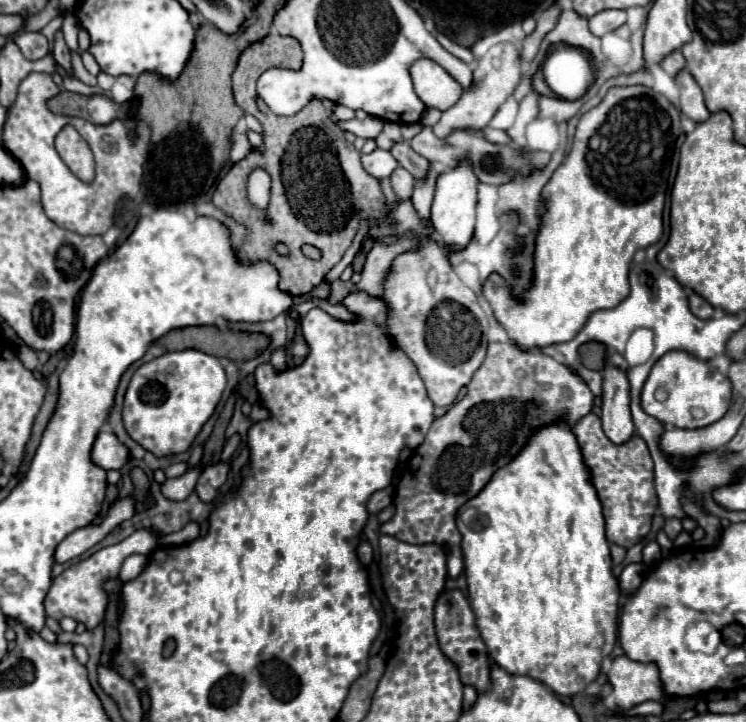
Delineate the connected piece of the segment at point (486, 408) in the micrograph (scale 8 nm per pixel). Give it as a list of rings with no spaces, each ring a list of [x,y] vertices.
[[[507,339],[506,342],[502,343],[489,343],[489,347],[487,347],[487,357],[485,357],[483,365],[475,371],[471,383],[467,385],[467,395],[465,395],[461,401],[457,401],[441,419],[437,419],[437,421],[431,425],[431,429],[429,429],[425,441],[421,443],[421,447],[415,449],[415,453],[413,453],[413,457],[411,457],[411,461],[409,461],[409,469],[405,469],[405,473],[403,473],[399,485],[397,485],[397,493],[395,493],[395,507],[397,507],[397,511],[395,511],[395,515],[393,515],[391,521],[387,521],[387,523],[381,525],[381,533],[393,535],[393,537],[397,537],[397,539],[401,539],[401,541],[405,541],[405,543],[415,543],[415,545],[421,545],[421,543],[437,543],[437,545],[447,547],[449,575],[451,575],[451,577],[457,577],[457,575],[463,571],[461,533],[459,533],[459,529],[457,529],[457,525],[455,525],[455,515],[457,515],[459,507],[465,505],[469,499],[473,499],[473,497],[489,483],[489,479],[493,477],[493,473],[495,473],[497,469],[501,469],[501,467],[505,467],[507,463],[511,463],[511,461],[515,459],[515,455],[527,445],[529,437],[531,437],[537,429],[541,429],[541,427],[545,427],[545,425],[551,425],[551,423],[559,423],[559,421],[563,421],[563,423],[567,423],[567,425],[575,425],[581,417],[585,417],[585,415],[591,411],[591,405],[593,405],[593,393],[591,393],[591,389],[589,389],[587,383],[585,383],[573,369],[569,369],[567,365],[555,361],[555,359],[549,357],[549,355],[543,355],[541,351],[528,350],[525,347],[521,347],[511,339]]]

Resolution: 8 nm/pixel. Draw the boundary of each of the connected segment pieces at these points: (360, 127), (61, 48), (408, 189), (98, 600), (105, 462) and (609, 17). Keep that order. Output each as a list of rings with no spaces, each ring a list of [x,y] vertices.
[[[367,117],[363,121],[359,119],[353,119],[353,121],[339,121],[337,123],[343,131],[351,131],[355,133],[357,137],[363,137],[363,139],[377,139],[377,135],[381,133],[383,129],[383,121],[381,119],[373,119],[373,117]]]
[[[57,31],[55,33],[55,45],[53,45],[53,57],[57,59],[57,63],[69,73],[73,75],[71,71],[71,59],[69,59],[69,47],[65,45],[65,39],[63,39],[63,31]]]
[[[397,167],[393,171],[391,183],[393,183],[393,191],[395,191],[397,197],[401,197],[401,199],[411,197],[411,193],[413,193],[413,177],[403,167]]]
[[[141,529],[141,531],[135,531],[131,537],[127,537],[125,541],[111,545],[111,547],[103,547],[101,551],[93,553],[89,559],[67,567],[59,577],[53,579],[53,585],[45,597],[47,617],[51,617],[51,619],[71,617],[77,623],[87,625],[87,629],[95,629],[105,619],[105,611],[109,605],[109,595],[103,587],[105,581],[115,579],[119,575],[119,569],[129,555],[133,555],[133,553],[151,555],[155,551],[155,547],[157,547],[157,537],[151,535],[149,531]]]
[[[101,429],[97,433],[93,449],[91,449],[93,463],[97,463],[105,471],[109,471],[109,469],[121,469],[125,465],[127,457],[129,457],[127,447],[121,445],[117,441],[117,437],[113,433],[109,433],[109,429]]]
[[[601,11],[589,19],[589,31],[593,31],[593,35],[597,37],[603,37],[605,33],[621,27],[625,19],[627,19],[625,11]]]

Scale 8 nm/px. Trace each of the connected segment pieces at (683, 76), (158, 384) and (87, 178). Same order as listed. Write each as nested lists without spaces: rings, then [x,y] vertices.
[[[683,69],[677,79],[675,79],[679,91],[681,91],[681,103],[679,103],[679,109],[683,113],[683,117],[691,119],[693,123],[701,123],[705,119],[709,119],[709,111],[703,103],[703,93],[701,93],[701,87],[695,83],[693,75]]]
[[[195,349],[169,351],[141,365],[133,373],[123,403],[123,425],[131,439],[137,441],[143,449],[151,451],[155,457],[185,453],[193,445],[207,419],[215,413],[225,385],[227,377],[217,357]]]
[[[63,127],[57,133],[55,149],[71,173],[83,183],[91,183],[95,177],[95,161],[89,145],[73,127]]]

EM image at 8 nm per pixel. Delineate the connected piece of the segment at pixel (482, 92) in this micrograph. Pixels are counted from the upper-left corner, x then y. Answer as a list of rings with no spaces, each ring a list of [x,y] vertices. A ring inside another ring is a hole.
[[[497,43],[495,47],[491,47],[481,59],[479,59],[479,67],[475,69],[475,79],[471,89],[467,89],[463,93],[463,97],[443,113],[441,121],[433,127],[433,133],[439,135],[441,139],[447,137],[453,129],[481,129],[485,127],[493,115],[497,113],[497,109],[501,107],[501,103],[515,91],[515,87],[519,85],[521,77],[523,77],[523,63],[519,57],[519,47],[515,43]]]

